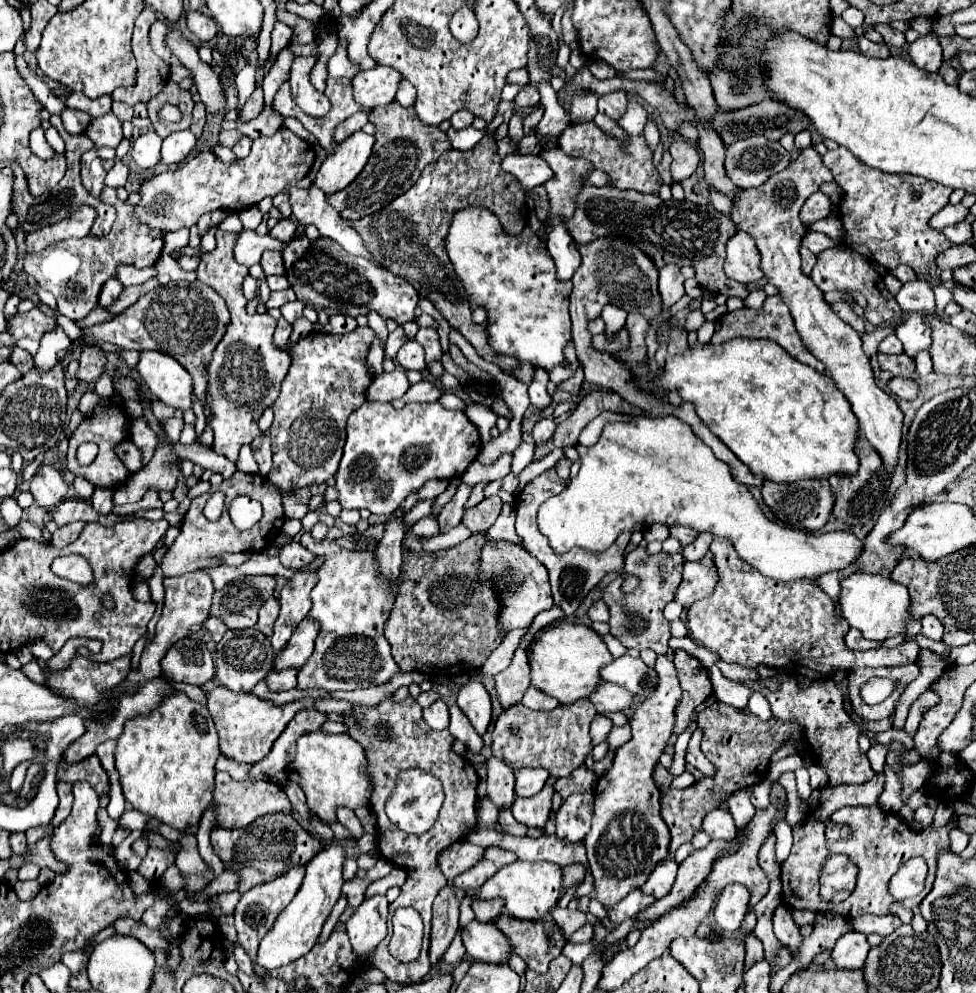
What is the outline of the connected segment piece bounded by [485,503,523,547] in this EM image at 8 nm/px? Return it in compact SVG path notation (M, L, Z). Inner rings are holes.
M503 503L503 513L497 517L495 525L493 525L489 531L485 531L485 533L487 533L491 539L505 539L505 541L509 541L509 543L519 543L519 547L523 547L521 539L517 539L517 535L515 535L515 531L513 531L515 513L517 513L517 509L515 509L513 503Z

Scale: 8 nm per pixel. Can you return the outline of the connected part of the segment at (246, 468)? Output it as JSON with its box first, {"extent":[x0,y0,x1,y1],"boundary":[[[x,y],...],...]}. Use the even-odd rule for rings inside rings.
{"extent":[236,445,259,475],"boundary":[[[244,445],[240,449],[239,457],[236,462],[236,468],[244,473],[257,475],[259,474],[259,467],[254,459],[253,451],[250,445]]]}

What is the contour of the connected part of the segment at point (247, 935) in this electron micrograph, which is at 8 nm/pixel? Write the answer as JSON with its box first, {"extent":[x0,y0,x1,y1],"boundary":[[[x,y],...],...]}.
{"extent":[235,867,305,977],"boundary":[[[291,867],[291,871],[287,871],[285,875],[273,879],[269,883],[251,887],[249,891],[241,893],[241,899],[239,899],[237,909],[235,909],[235,927],[237,927],[237,935],[239,935],[239,945],[251,957],[255,975],[259,975],[259,977],[267,977],[265,971],[261,971],[261,967],[257,967],[257,963],[255,963],[259,941],[269,933],[269,927],[273,927],[277,915],[293,901],[293,895],[297,893],[297,887],[301,885],[303,875],[305,875],[305,867]]]}

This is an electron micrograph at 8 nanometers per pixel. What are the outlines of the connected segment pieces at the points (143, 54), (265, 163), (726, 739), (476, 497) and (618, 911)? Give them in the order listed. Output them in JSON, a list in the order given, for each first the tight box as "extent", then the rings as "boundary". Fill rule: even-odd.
[{"extent":[113,7,169,105],"boundary":[[[145,7],[141,15],[135,21],[133,31],[133,53],[137,57],[137,85],[135,87],[123,87],[113,91],[113,101],[123,101],[127,105],[135,105],[139,101],[147,103],[151,97],[155,97],[169,79],[169,65],[155,57],[155,51],[149,41],[149,29],[157,21],[157,15],[151,7]]]},{"extent":[135,129,315,231],"boundary":[[[279,129],[273,137],[257,137],[249,157],[231,163],[219,161],[211,151],[201,151],[193,159],[179,165],[175,171],[165,171],[141,185],[141,205],[135,213],[141,223],[159,231],[177,231],[191,227],[203,213],[227,209],[239,213],[257,205],[263,197],[273,197],[285,191],[287,185],[301,181],[315,161],[311,143],[299,139],[287,129]]]},{"extent":[661,701,803,853],"boundary":[[[715,701],[713,705],[705,707],[699,713],[699,727],[703,729],[703,741],[701,741],[701,751],[703,755],[715,763],[717,775],[715,777],[705,777],[703,781],[683,789],[683,791],[673,791],[669,789],[661,797],[661,817],[667,823],[671,831],[671,853],[681,845],[693,839],[693,835],[701,829],[703,817],[719,809],[719,805],[731,797],[735,791],[753,787],[755,783],[761,783],[765,779],[767,767],[769,767],[769,757],[783,745],[785,739],[793,737],[799,741],[799,751],[803,749],[803,729],[797,723],[785,723],[779,719],[771,721],[761,721],[749,711],[737,711],[721,701]]]},{"extent":[465,481,487,509],"boundary":[[[481,481],[481,483],[477,483],[477,485],[473,487],[473,493],[471,493],[469,501],[465,503],[465,509],[469,509],[469,507],[475,507],[477,503],[481,503],[481,501],[485,499],[485,495],[483,495],[483,489],[485,489],[485,485],[487,485],[487,481]]]},{"extent":[607,889,656,925],"boundary":[[[639,889],[631,891],[621,903],[613,905],[607,911],[607,917],[613,925],[621,925],[625,919],[633,918],[639,911],[643,911],[645,907],[649,907],[656,899],[652,895],[645,895]]]}]

